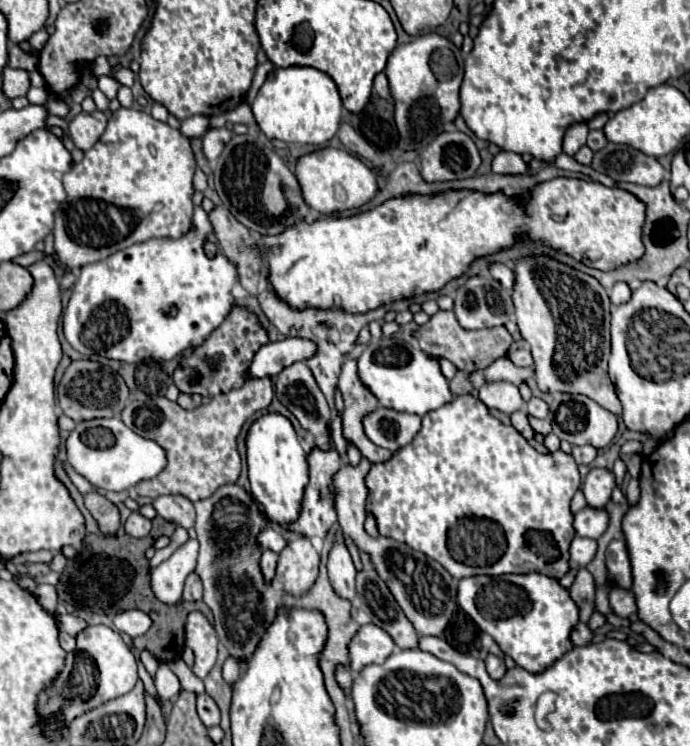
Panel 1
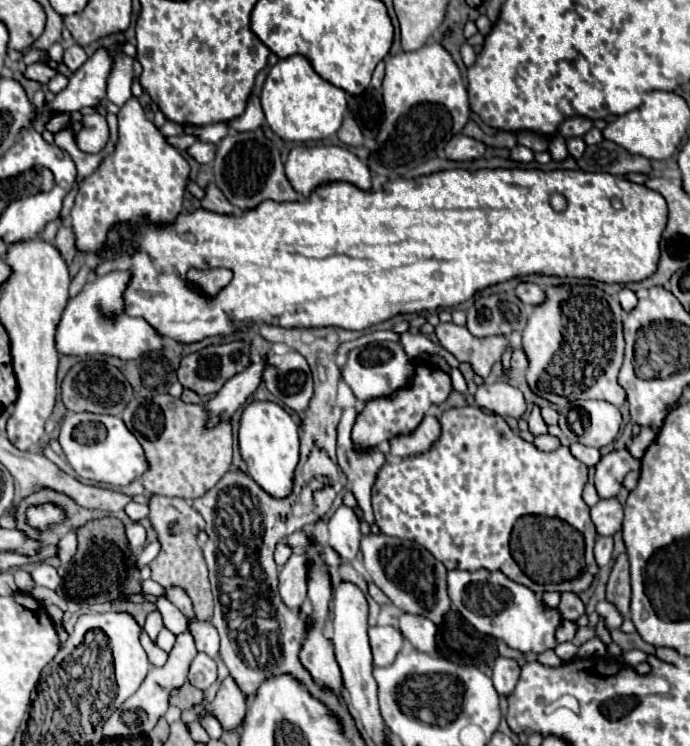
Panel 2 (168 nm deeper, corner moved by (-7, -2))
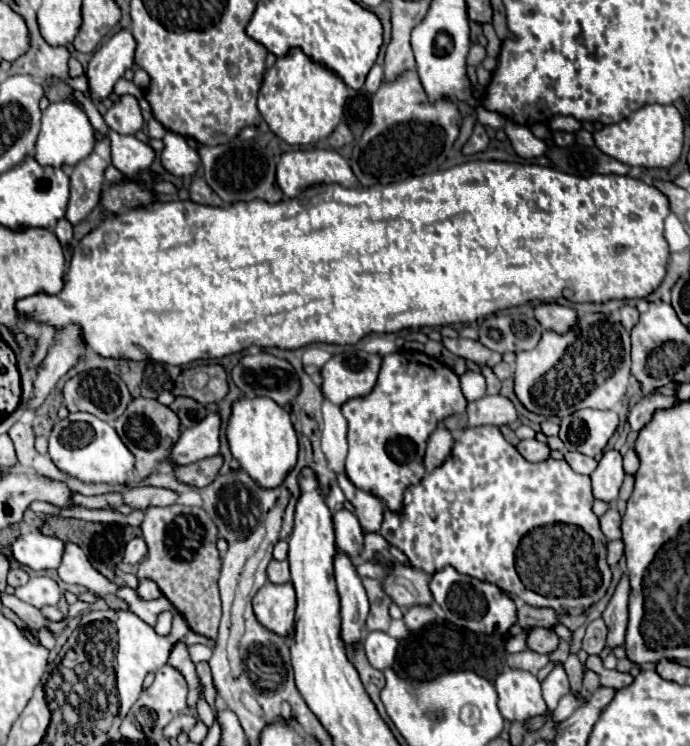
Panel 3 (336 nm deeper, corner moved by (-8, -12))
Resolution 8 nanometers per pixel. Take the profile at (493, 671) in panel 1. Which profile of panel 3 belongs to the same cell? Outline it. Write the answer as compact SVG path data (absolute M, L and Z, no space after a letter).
M506 670L496 678L496 690L500 696L500 712L506 720L526 722L532 716L546 712L540 682L534 674L524 670Z

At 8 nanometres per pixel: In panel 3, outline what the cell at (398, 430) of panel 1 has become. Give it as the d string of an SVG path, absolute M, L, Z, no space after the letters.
M438 424L438 428L434 430L434 434L428 440L428 448L426 448L426 456L424 456L426 470L432 472L434 468L442 466L446 462L446 458L450 456L452 446L454 446L452 434L446 430L444 424Z

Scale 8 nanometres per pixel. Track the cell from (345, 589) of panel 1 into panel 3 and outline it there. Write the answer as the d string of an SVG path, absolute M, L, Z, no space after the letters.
M338 510L334 514L334 530L336 530L336 546L350 558L356 558L362 552L364 536L358 524L358 518L350 510Z

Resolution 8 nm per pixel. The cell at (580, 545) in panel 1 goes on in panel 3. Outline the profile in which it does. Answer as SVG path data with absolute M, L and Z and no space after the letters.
M622 540L608 542L608 564L610 566L616 566L618 560L622 558L622 554L624 554L624 542Z

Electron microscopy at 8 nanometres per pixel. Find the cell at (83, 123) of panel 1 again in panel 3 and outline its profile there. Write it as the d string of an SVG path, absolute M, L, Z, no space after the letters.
M108 138L96 142L92 154L78 162L70 174L70 202L66 218L72 224L82 222L98 204L104 190L104 170L110 166Z

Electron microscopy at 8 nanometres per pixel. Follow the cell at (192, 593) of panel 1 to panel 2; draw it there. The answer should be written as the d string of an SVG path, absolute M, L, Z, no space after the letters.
M153 496L149 502L151 514L149 520L159 536L161 552L151 562L151 578L159 582L163 588L167 586L183 586L193 600L195 616L199 620L211 620L213 616L213 596L207 578L207 566L197 544L197 532L205 528L205 520L201 514L191 506L191 502L183 498L169 498L169 496Z

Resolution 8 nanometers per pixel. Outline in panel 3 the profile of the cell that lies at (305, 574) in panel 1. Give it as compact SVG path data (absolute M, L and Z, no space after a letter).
M264 584L252 598L256 620L278 636L290 636L294 626L296 594L292 584Z

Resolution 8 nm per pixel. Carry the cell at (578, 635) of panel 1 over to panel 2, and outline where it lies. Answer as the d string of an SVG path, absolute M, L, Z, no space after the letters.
M565 620L565 622L559 626L559 630L557 630L555 636L557 636L557 642L569 642L569 640L575 638L575 634L577 634L577 624Z

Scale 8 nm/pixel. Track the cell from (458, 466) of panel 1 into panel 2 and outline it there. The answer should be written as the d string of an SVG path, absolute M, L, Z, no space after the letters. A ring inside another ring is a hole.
M477 406L451 408L437 418L441 422L441 436L427 452L397 462L391 458L379 470L371 494L379 530L387 536L407 538L425 546L447 570L501 570L505 576L529 586L537 594L551 590L571 590L579 594L587 590L597 574L597 564L593 560L597 532L589 518L589 506L581 498L587 482L587 466L577 462L565 446L555 452L537 450L519 434L511 434L511 428L501 416L487 416ZM521 516L531 516L531 546L521 546L519 562L509 550L509 540L513 524Z

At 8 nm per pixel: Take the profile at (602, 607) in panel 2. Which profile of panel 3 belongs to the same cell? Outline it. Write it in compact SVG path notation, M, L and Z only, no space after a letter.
M602 618L590 622L582 640L582 650L586 650L588 654L600 654L602 648L606 646L606 634L608 634L608 628Z

